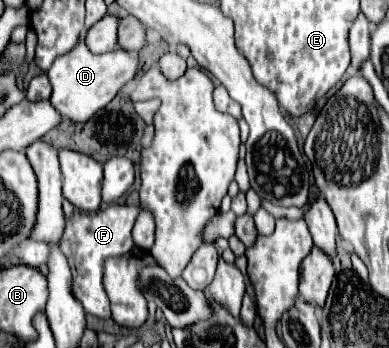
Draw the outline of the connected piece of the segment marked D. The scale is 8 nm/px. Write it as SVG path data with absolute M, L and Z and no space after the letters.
M80 38L78 44L68 54L58 56L52 68L48 70L48 78L52 82L50 102L64 118L72 122L86 122L98 110L102 110L120 92L120 88L136 74L138 74L138 56L132 56L128 50L122 48L116 52L96 56L88 50L84 38Z

